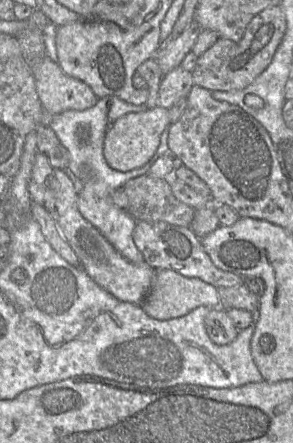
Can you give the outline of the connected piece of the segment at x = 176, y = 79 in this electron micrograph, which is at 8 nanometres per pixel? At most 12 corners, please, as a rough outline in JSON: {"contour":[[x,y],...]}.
{"contour":[[179,66],[163,75],[158,105],[187,98],[192,73]]}

